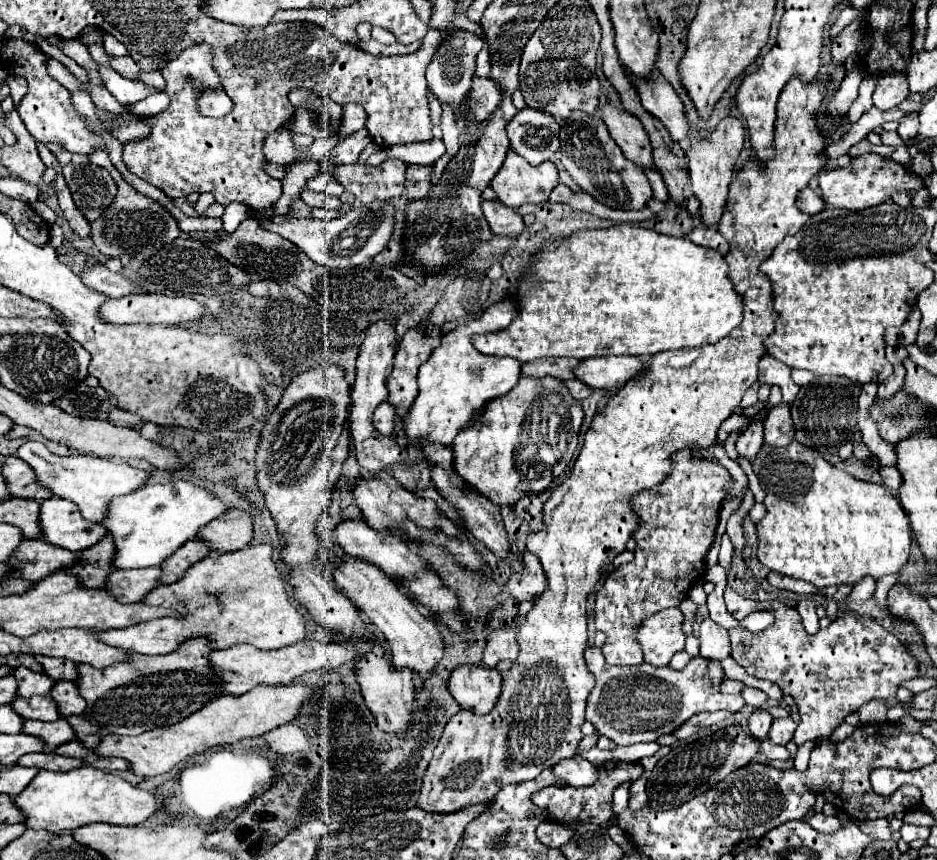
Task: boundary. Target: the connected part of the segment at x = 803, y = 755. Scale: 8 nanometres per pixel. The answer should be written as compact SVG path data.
M805 741L803 745L799 745L799 751L797 751L797 755L795 755L795 763L793 763L793 767L795 769L799 769L799 771L807 771L807 763L809 763L809 753L811 753L811 749L815 747L815 743L813 741Z

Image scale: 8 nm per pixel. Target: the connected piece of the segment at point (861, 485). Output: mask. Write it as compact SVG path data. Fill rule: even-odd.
M791 439L787 447L771 447L763 443L757 457L751 461L751 467L765 491L765 517L755 525L757 559L771 571L805 579L815 587L829 587L853 585L865 575L881 579L883 575L901 571L907 563L911 543L909 519L901 503L885 485L851 477L795 439Z

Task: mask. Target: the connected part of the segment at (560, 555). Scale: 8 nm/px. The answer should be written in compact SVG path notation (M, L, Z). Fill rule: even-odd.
M791 79L787 83L787 87L783 89L783 93L779 95L779 103L777 103L777 121L775 121L775 157L771 161L767 161L765 165L761 165L759 161L755 161L755 157L749 157L745 167L741 171L737 171L735 175L735 181L729 185L729 199L727 199L727 205L725 205L725 213L723 213L723 219L719 223L719 233L725 237L725 241L729 243L729 253L725 255L725 261L729 265L729 271L727 271L727 277L731 279L735 291L741 295L743 299L743 321L739 327L735 327L727 337L723 337L719 343L715 345L703 345L699 349L693 349L693 351L667 351L667 353L657 353L655 357L649 357L647 361L647 367L643 369L643 373L639 373L637 377L633 377L631 381L627 381L627 385L609 401L609 405L603 409L603 413L597 413L593 423L591 423L591 429L585 433L585 441L583 441L583 449L577 457L577 463L573 467L573 473L569 473L569 477L565 481L561 481L551 497L545 501L543 505L543 523L545 527L533 535L527 537L527 549L541 561L541 567L545 571L545 577L547 577L547 589L533 601L533 609L525 615L525 621L521 623L519 627L519 655L515 661L499 661L497 667L501 669L501 675L503 675L503 689L501 689L501 695L493 707L491 713L487 715L477 715L473 713L471 709L461 709L459 713L455 713L447 725L445 725L445 731L439 739L439 745L435 747L433 751L433 759L425 771L425 777L423 777L423 787L421 787L421 797L419 797L419 807L425 809L425 811L433 811L433 813L455 813L459 811L463 805L475 805L479 801L489 801L497 795L497 791L503 787L503 785L509 785L509 783L523 783L523 781L531 781L535 779L543 769L549 769L553 767L557 761L561 759L567 759L567 757L573 757L577 747L579 747L579 741L583 739L581 735L581 725L585 723L585 713L583 713L583 705L587 701L587 695L591 693L591 689L595 687L595 677L591 677L589 669L585 667L585 661L583 661L583 651L587 649L587 595L591 593L591 589L595 587L595 583L601 579L605 567L615 559L615 555L619 555L621 551L625 551L625 543L631 539L631 533L637 529L637 517L635 513L631 513L631 505L629 505L629 499L643 491L643 489L649 489L651 485L657 485L659 481L663 481L663 477L667 477L667 473L671 471L671 455L679 449L705 449L709 445L715 443L717 439L717 429L719 425L735 411L735 407L741 403L741 397L743 393L757 383L757 363L759 359L765 355L765 345L763 341L773 333L773 323L777 319L777 313L773 309L773 293L771 293L771 281L767 281L763 277L763 273L759 273L759 265L773 253L773 249L791 233L797 233L805 221L809 219L807 213L799 211L797 205L795 205L795 197L797 193L809 185L811 177L815 177L827 163L825 157L821 157L819 153L825 149L829 137L823 137L817 127L815 127L815 113L823 101L823 93L825 93L825 85L827 81L811 81L807 87L801 85L799 79ZM679 355L689 355L687 359L691 361L685 361L683 365L673 365L673 359L679 357Z

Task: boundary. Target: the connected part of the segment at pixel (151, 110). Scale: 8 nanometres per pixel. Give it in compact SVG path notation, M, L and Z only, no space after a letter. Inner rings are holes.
M161 91L161 93L155 93L155 95L143 99L143 101L137 101L133 105L133 113L137 117L151 117L151 115L165 111L167 107L169 107L169 97L167 97L167 93Z

